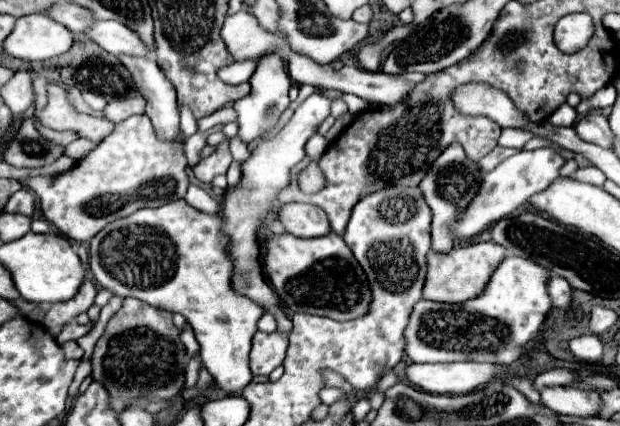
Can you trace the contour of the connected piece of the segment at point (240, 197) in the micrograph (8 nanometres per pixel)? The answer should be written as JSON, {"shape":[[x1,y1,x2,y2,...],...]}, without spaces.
{"shape":[[318,89,312,93,292,115,288,125,272,139,260,143,252,155,242,165,242,179,236,187,228,187,224,195,224,231,232,237,232,257,234,257,234,275,232,287,236,293,250,297,252,301,266,307,268,313,278,315,278,297,272,287,264,281,258,243,256,243,256,229,264,223,268,213,272,211,278,193,290,183,290,169,304,159,304,145,316,133,318,125,330,115,330,97,324,95,326,89]]}

